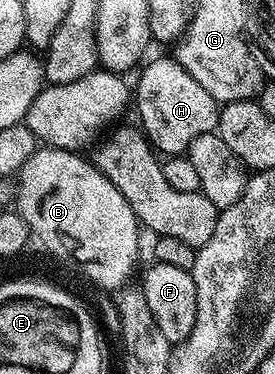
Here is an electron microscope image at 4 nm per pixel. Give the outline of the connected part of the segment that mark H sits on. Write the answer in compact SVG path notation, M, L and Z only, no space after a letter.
M160 57L139 70L136 87L134 83L134 107L136 103L142 132L157 154L184 155L198 135L217 132L221 106L212 98L210 91L190 75L190 71L183 69L179 61L168 57Z

